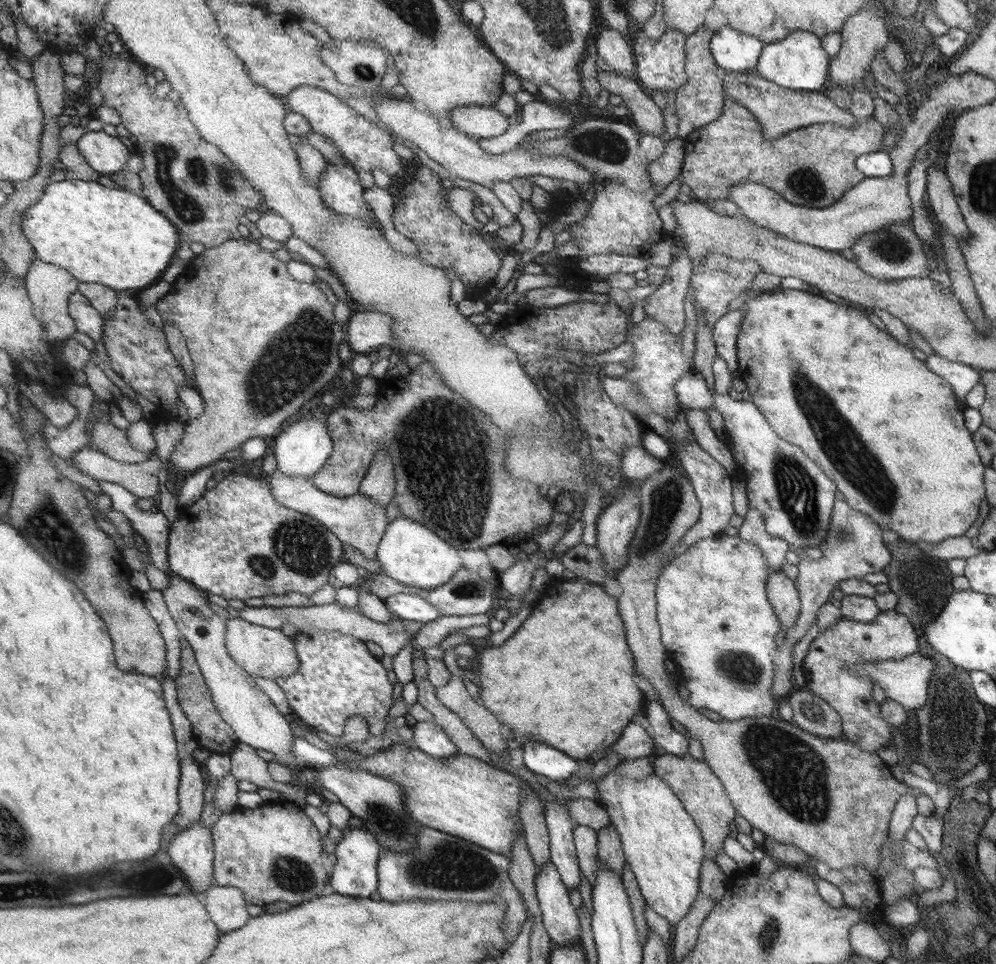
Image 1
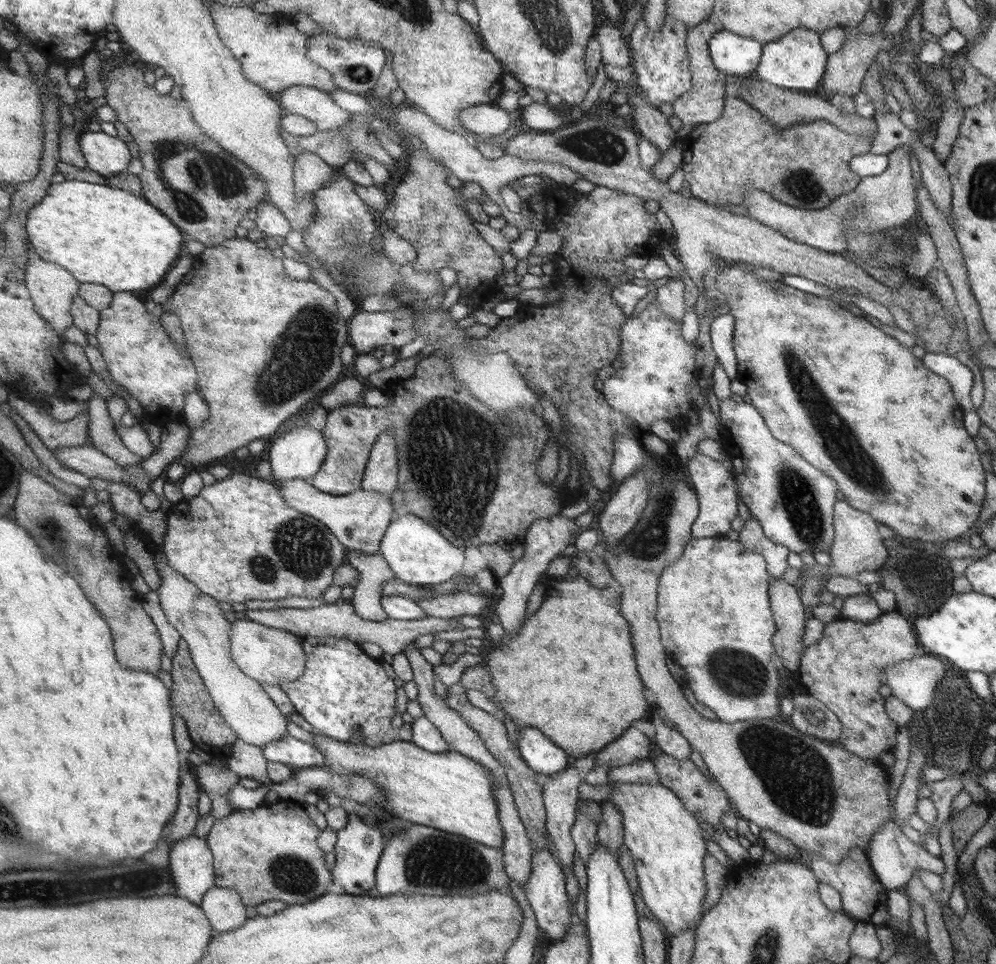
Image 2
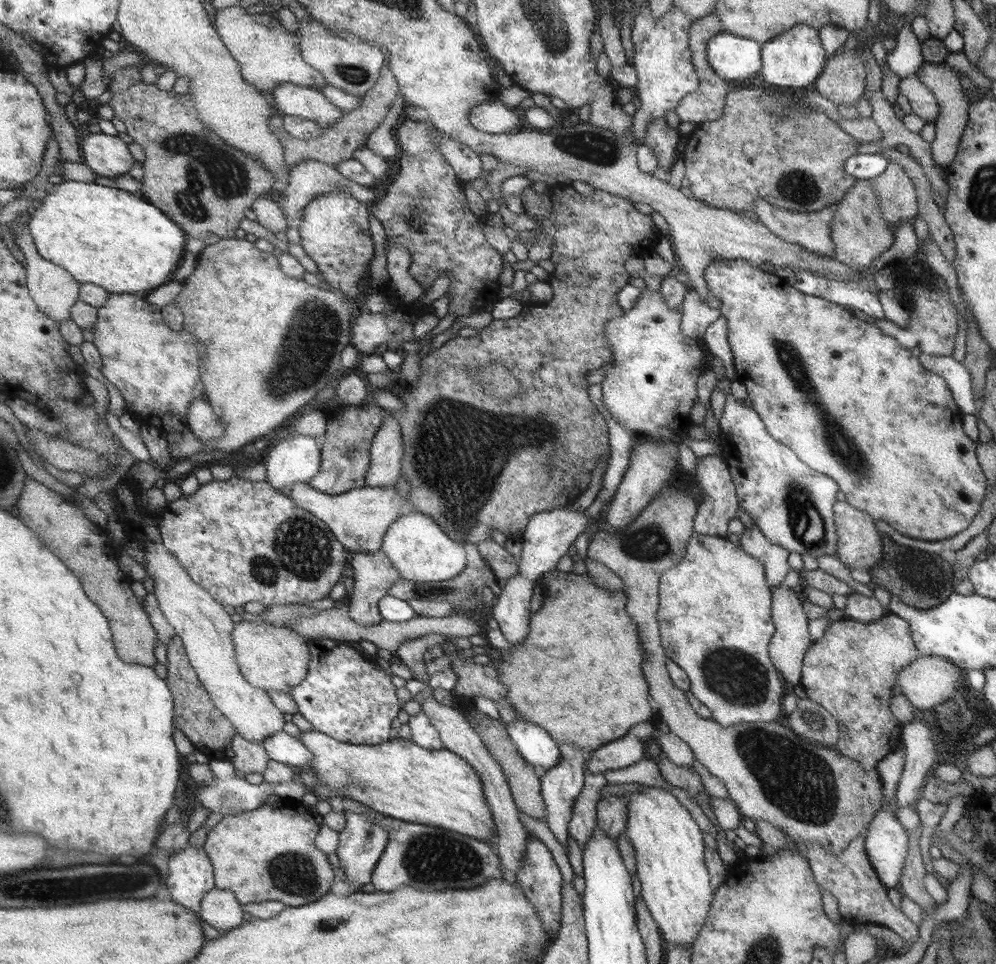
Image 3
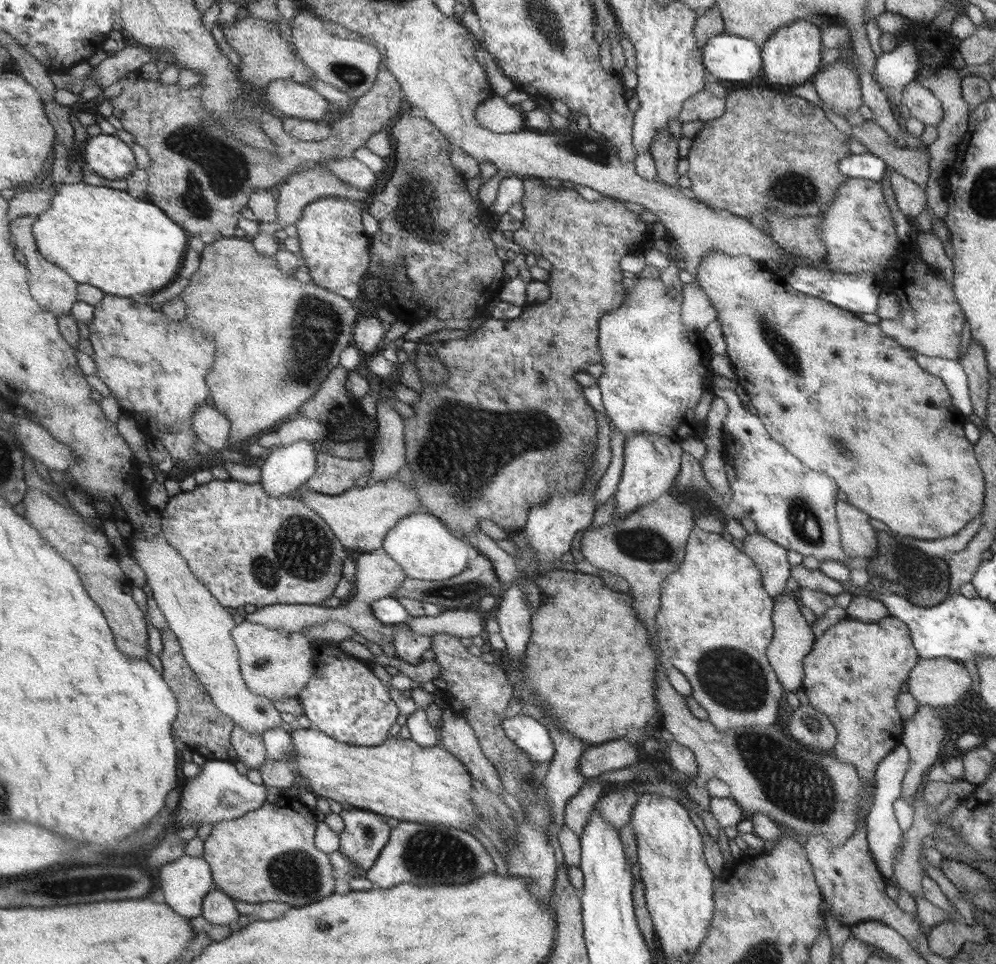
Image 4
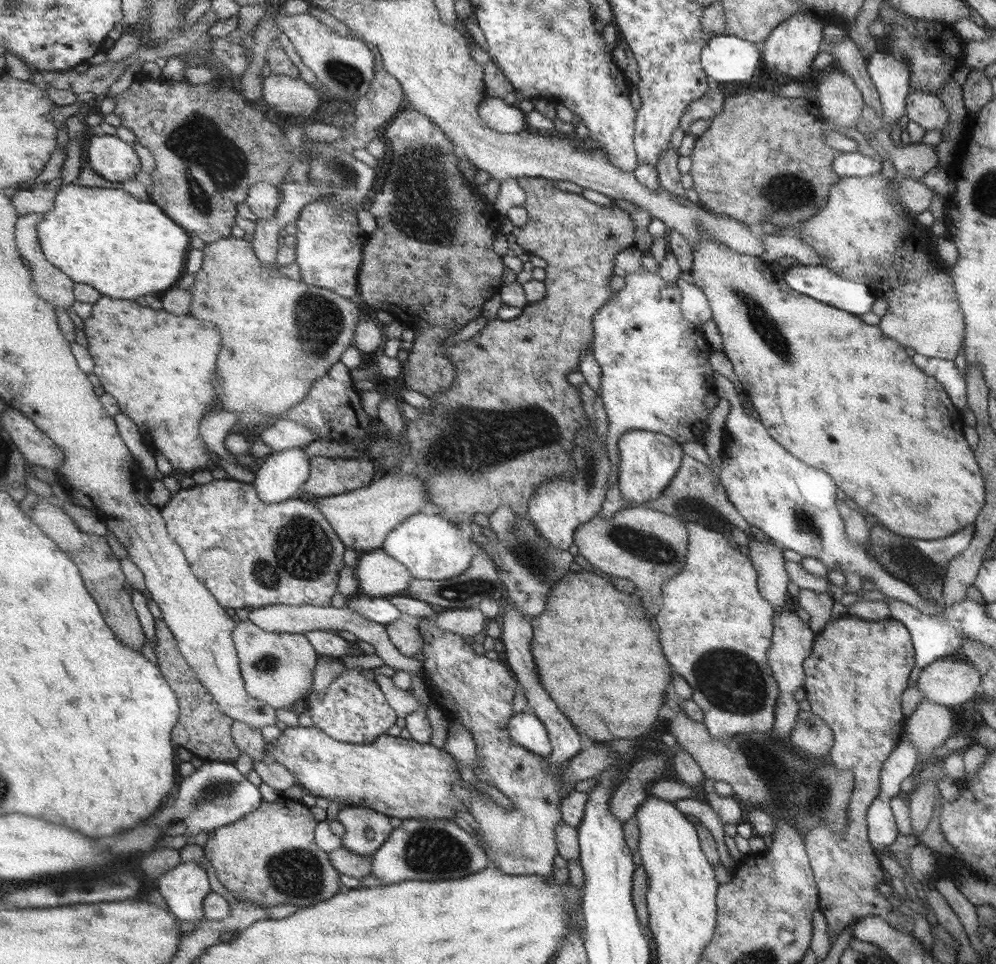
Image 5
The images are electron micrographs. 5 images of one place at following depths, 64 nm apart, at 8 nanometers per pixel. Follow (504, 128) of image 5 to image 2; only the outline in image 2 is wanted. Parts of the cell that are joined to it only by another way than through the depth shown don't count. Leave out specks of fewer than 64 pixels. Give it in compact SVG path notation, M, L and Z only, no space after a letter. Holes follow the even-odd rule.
M496 102L489 105L475 105L461 111L461 124L469 132L488 137L497 137L512 126L513 114L509 114Z

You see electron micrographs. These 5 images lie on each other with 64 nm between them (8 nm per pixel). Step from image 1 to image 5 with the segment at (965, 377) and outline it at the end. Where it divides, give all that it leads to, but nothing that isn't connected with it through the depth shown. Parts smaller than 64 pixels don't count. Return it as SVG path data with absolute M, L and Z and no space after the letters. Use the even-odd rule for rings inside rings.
M912 353L913 364L917 364L917 368L925 368L925 372L929 372L929 376L936 377L943 385L945 392L953 404L957 408L965 408L967 403L966 381L953 361L938 358L927 358L920 354Z

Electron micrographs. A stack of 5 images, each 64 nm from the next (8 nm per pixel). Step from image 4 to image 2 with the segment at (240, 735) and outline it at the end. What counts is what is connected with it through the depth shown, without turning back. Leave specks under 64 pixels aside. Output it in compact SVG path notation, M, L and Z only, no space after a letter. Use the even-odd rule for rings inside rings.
M236 738L233 743L231 756L225 760L226 768L231 772L235 772L237 776L251 778L258 781L260 786L269 786L274 784L266 773L265 756L261 752L261 748L243 742Z

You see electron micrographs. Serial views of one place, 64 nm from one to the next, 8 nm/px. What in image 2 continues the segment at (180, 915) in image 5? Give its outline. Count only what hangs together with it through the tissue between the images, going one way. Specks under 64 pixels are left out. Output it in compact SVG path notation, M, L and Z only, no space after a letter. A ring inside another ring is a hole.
M191 833L171 844L167 856L173 892L199 905L205 892L215 886L215 864L208 841Z

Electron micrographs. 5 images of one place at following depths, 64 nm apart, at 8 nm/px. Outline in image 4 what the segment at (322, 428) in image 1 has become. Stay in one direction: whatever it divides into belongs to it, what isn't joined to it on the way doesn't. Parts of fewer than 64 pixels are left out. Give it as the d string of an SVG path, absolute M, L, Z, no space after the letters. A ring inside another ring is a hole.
M297 440L288 446L271 449L269 456L265 458L265 462L263 462L263 466L260 468L261 478L258 481L269 497L289 497L298 486L308 482L308 479L312 477L316 469L317 452L314 449L313 443L307 440Z

